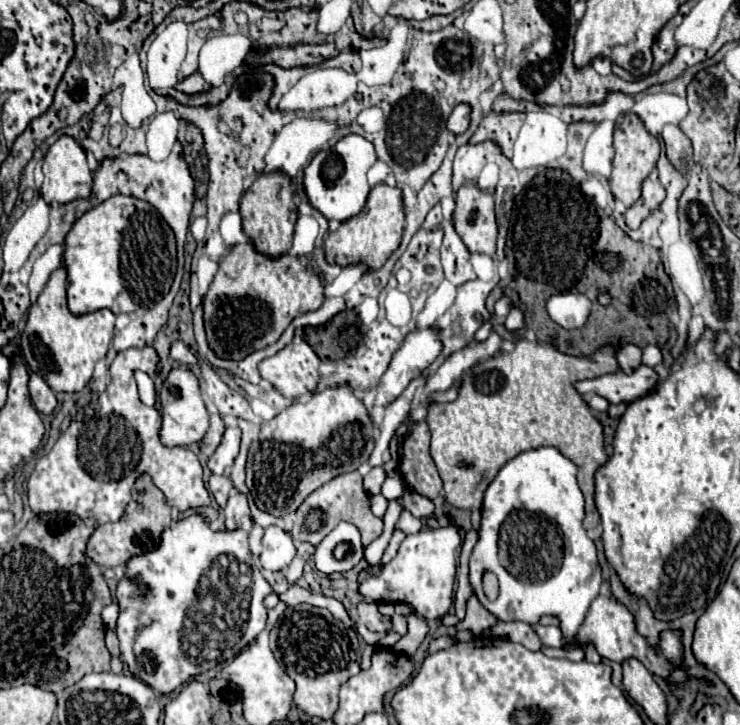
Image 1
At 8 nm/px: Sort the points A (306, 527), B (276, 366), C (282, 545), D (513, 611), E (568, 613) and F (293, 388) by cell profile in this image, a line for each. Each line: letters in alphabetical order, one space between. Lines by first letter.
A
B F
C
D E

